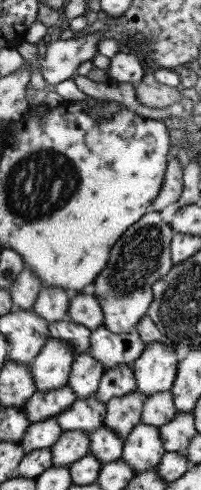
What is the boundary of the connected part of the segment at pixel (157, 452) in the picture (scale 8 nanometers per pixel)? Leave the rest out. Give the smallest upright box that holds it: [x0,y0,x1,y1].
[120,423,164,474]

